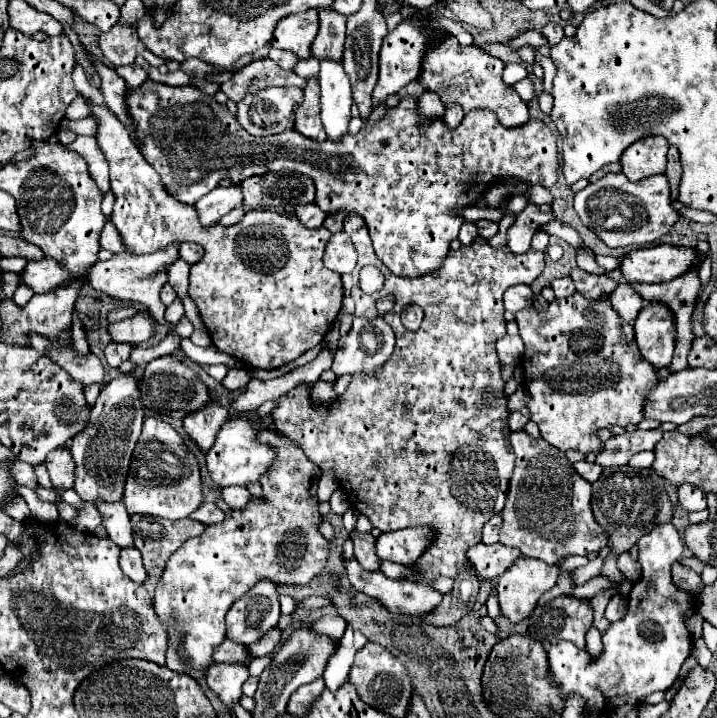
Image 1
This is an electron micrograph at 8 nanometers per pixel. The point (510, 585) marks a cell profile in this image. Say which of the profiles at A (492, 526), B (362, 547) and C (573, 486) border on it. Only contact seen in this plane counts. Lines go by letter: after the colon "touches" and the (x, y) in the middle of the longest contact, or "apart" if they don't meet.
A: apart
B: apart
C: touches (539, 559)

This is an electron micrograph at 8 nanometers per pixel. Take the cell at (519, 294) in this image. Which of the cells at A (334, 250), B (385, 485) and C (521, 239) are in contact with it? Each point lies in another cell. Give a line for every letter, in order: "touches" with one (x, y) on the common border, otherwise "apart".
A: apart
B: touches (508, 289)
C: apart

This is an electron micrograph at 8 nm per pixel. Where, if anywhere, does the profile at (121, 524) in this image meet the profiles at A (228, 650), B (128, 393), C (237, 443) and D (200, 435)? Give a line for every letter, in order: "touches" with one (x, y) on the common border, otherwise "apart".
A: apart
B: touches (108, 502)
C: apart
D: apart

